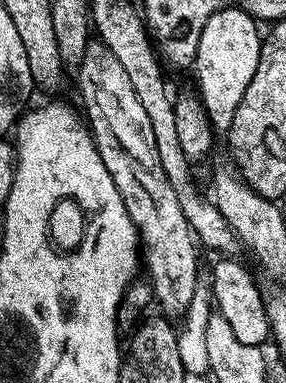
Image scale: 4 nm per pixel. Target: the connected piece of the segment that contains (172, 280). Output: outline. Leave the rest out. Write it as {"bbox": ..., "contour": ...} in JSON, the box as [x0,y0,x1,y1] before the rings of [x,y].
{"bbox":[76,41,199,316],"contour":[[[94,41],[87,46],[76,74],[78,91],[86,106],[89,130],[124,201],[124,209],[128,209],[128,217],[138,230],[140,259],[144,271],[150,274],[150,287],[162,306],[159,307],[161,314],[185,316],[199,282],[199,248],[184,217],[184,209],[180,209],[180,201],[176,201],[176,189],[172,189],[172,181],[168,181],[168,173],[164,173],[164,165],[160,165],[160,149],[156,149],[152,121],[148,121],[148,113],[144,113],[140,97],[136,97],[136,89],[132,89],[132,81],[128,73],[124,73],[124,65],[116,61],[105,43]]]}

